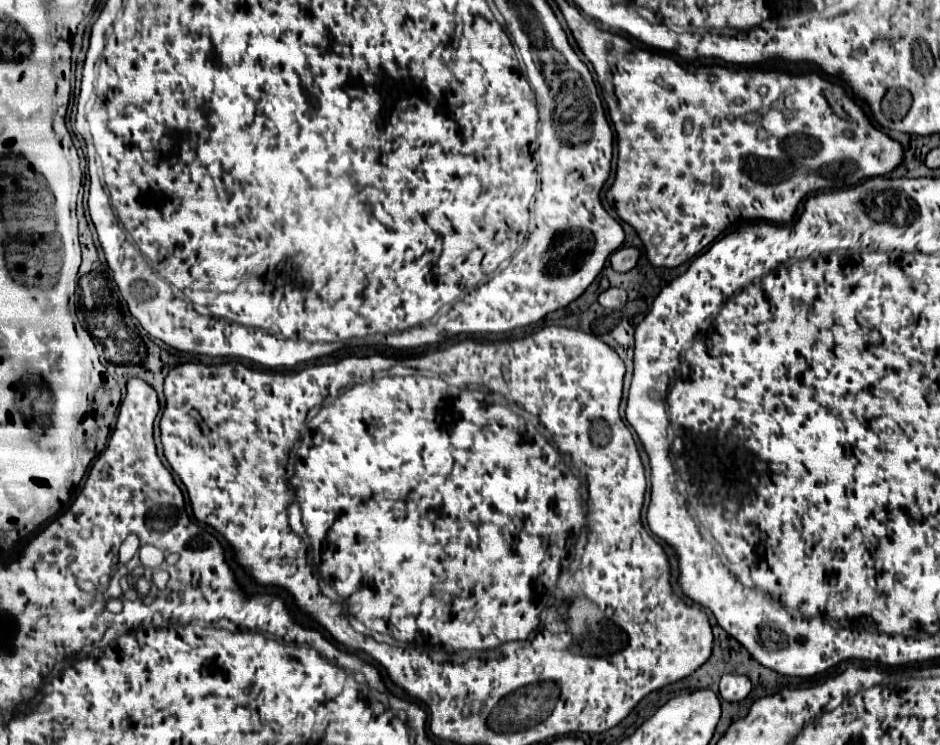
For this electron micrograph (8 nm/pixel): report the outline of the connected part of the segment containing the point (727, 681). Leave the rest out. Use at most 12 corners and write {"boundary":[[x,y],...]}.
{"boundary":[[724,674],[720,696],[728,702],[744,700],[752,690],[744,674]]}

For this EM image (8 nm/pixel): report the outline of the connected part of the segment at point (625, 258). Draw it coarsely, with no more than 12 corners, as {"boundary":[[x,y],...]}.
{"boundary":[[618,248],[610,258],[616,272],[628,272],[638,260],[636,248]]}

